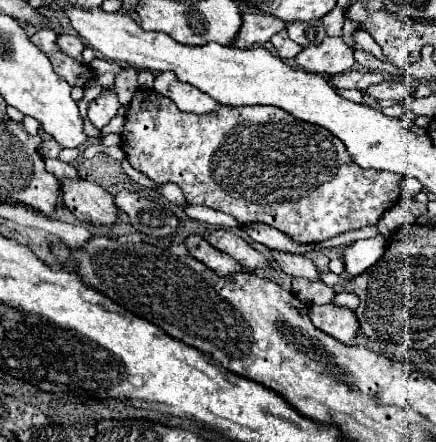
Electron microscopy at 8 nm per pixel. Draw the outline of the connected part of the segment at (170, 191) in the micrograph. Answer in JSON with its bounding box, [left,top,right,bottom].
[158,182,184,204]

